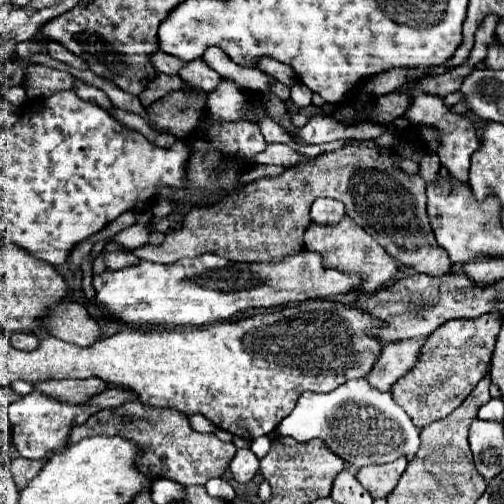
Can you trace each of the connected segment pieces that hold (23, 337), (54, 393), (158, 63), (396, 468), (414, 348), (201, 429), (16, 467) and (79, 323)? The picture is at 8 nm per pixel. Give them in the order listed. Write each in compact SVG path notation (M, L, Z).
M18 331L18 333L12 333L10 343L12 343L16 349L20 349L20 351L34 351L34 349L38 349L40 339L38 339L36 335L32 335L32 333Z
M98 377L42 381L42 383L36 383L36 387L38 391L46 393L48 397L54 397L58 401L70 401L70 403L82 403L86 401L86 397L94 397L106 389L104 381Z
M162 51L154 53L154 57L150 57L150 61L152 61L152 65L154 65L158 71L162 71L162 73L170 73L170 75L176 75L178 69L180 69L182 65L186 65L184 61L176 59L176 57L168 55L168 53L162 53Z
M406 457L396 459L394 463L384 463L384 465L370 465L370 467L362 467L356 477L362 483L362 487L374 497L388 497L394 487L398 485L402 473L406 471Z
M406 339L406 341L384 345L374 369L366 377L368 383L378 387L380 391L390 391L394 381L398 381L416 363L422 345L424 345L424 339L420 341Z
M192 413L192 415L186 415L186 417L188 417L192 429L198 431L198 433L214 433L216 431L216 427L206 417L202 417L200 413Z
M24 457L12 459L12 479L14 479L16 487L24 489L40 473L44 463L46 461L42 461L42 459L38 459L38 461L28 461Z
M64 301L46 317L46 329L50 335L74 343L78 347L94 345L94 341L102 339L102 331L98 323L88 315L86 307L74 301Z

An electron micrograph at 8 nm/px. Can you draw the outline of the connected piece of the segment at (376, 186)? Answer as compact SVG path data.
M346 145L332 153L322 153L314 159L302 159L294 167L284 169L278 177L264 177L248 185L240 185L220 201L208 207L194 207L180 223L180 229L166 233L162 245L144 245L140 249L127 250L144 261L174 263L182 257L198 257L202 253L216 253L228 261L278 261L286 256L300 253L304 249L304 231L310 225L310 207L318 197L332 197L346 205L346 215L352 217L366 233L370 233L394 259L412 267L424 275L446 275L452 269L448 253L438 247L426 213L426 183L420 175L406 175L396 165L398 155L378 147L356 147Z

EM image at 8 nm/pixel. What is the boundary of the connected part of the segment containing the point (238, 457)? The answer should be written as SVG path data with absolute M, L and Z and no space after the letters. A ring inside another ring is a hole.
M238 449L230 463L230 471L238 483L248 483L258 473L258 457L250 449Z

